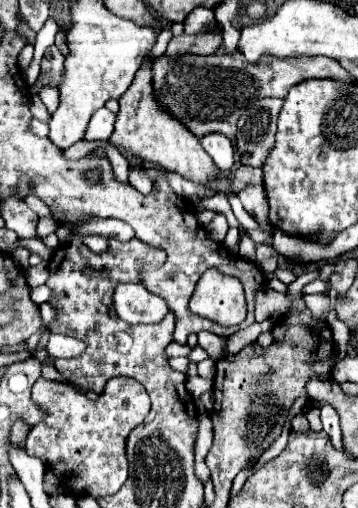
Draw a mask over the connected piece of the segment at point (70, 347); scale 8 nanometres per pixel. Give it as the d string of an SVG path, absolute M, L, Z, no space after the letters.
M50 334L48 346L46 346L46 350L52 358L74 358L74 356L82 354L84 348L86 346L80 340L72 338L72 336L62 336L62 334Z

